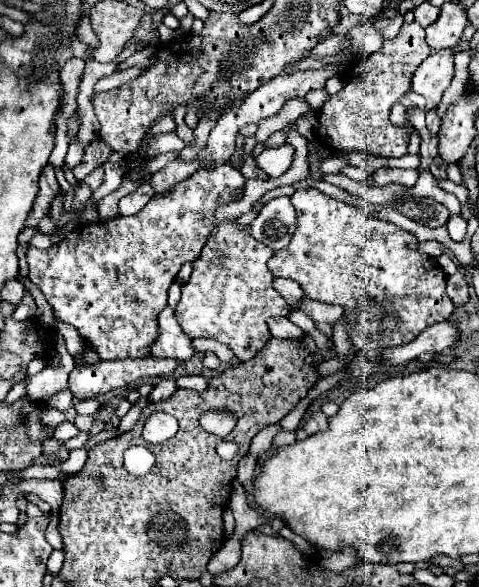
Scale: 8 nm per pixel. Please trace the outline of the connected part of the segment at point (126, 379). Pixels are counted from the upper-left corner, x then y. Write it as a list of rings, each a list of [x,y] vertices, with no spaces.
[[[156,357],[126,359],[126,361],[98,361],[94,365],[74,367],[74,371],[70,373],[70,391],[74,395],[78,395],[78,399],[88,399],[88,397],[96,397],[100,393],[110,393],[114,389],[136,385],[138,381],[172,375],[176,371],[176,367],[178,367],[176,359],[156,359]]]

